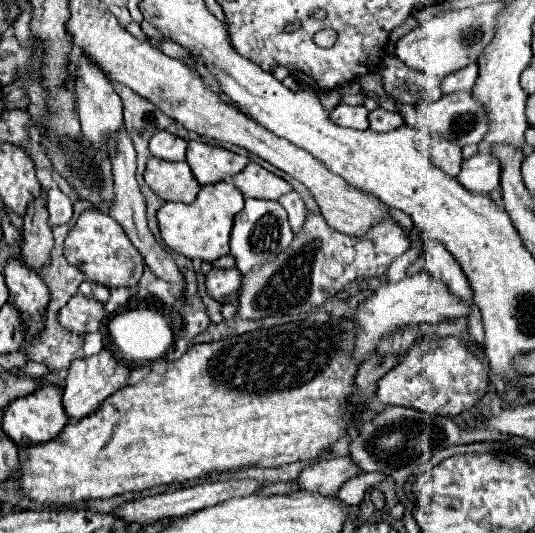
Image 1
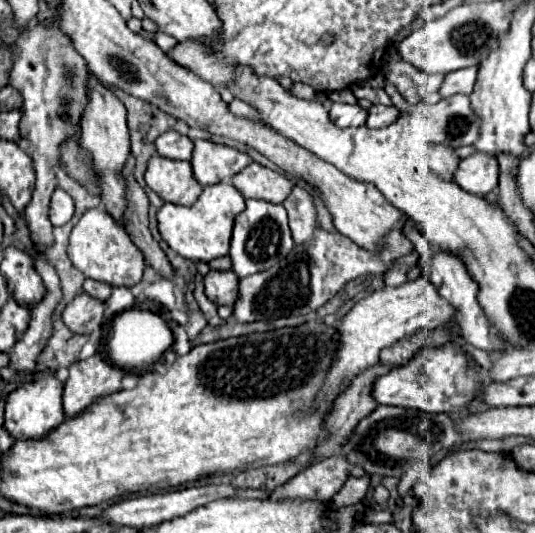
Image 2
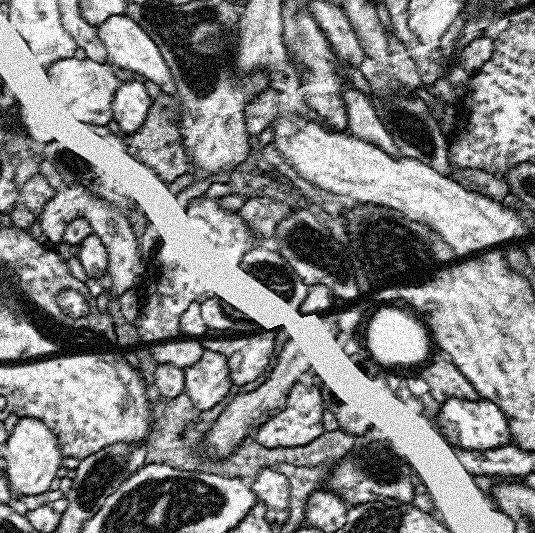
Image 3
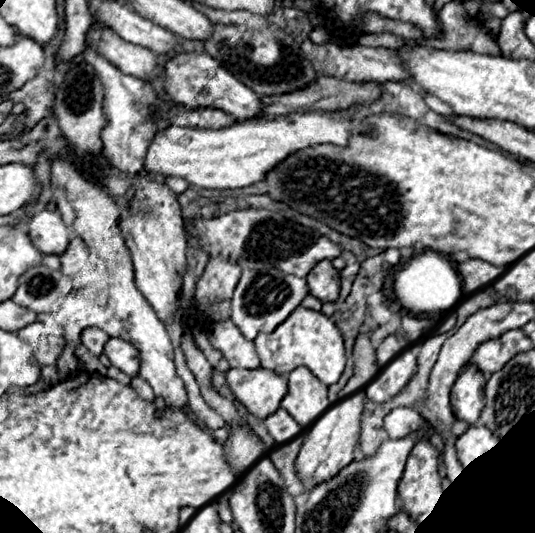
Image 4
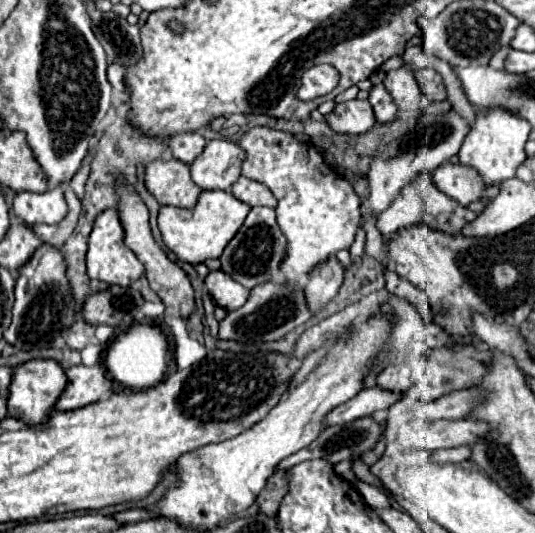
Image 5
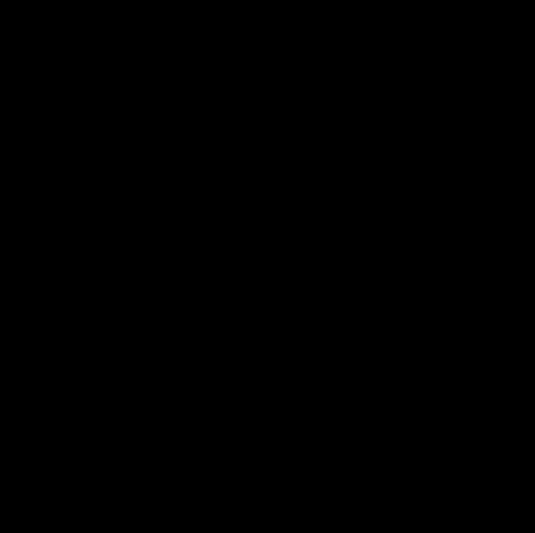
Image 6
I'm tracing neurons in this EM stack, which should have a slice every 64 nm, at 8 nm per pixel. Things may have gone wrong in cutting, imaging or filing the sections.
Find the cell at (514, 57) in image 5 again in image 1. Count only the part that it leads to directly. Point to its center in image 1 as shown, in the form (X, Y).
(530, 80)

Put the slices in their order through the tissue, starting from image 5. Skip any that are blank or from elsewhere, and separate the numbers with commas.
5, 3, 4, 2, 1

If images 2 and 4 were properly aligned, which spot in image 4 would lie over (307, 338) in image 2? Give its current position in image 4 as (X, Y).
(278, 190)

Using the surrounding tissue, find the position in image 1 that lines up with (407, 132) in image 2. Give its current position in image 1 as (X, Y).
(407, 132)

